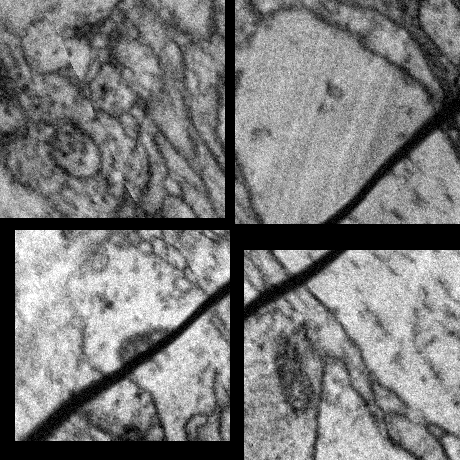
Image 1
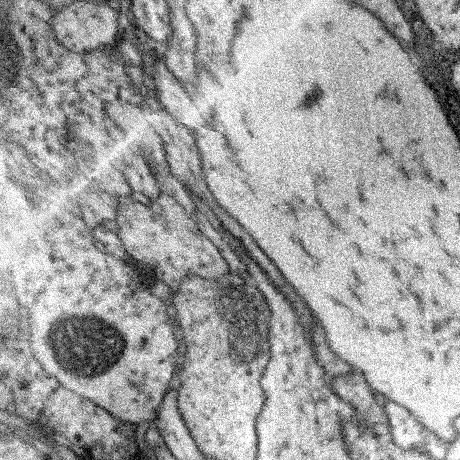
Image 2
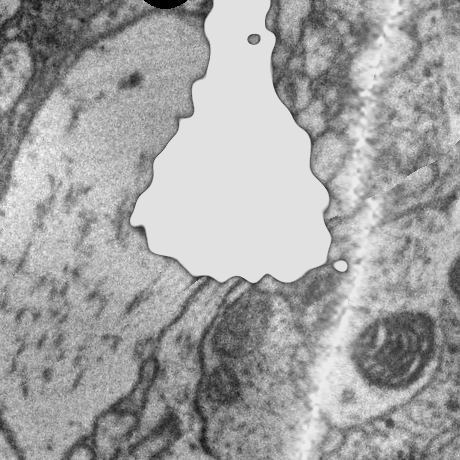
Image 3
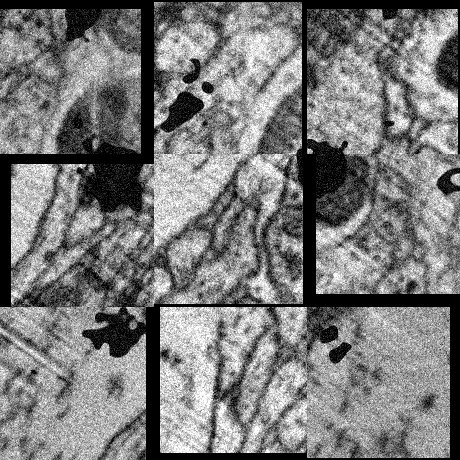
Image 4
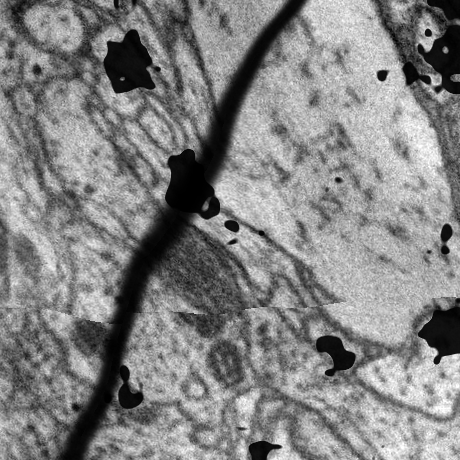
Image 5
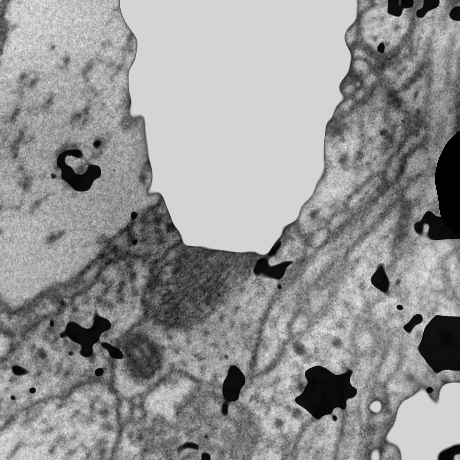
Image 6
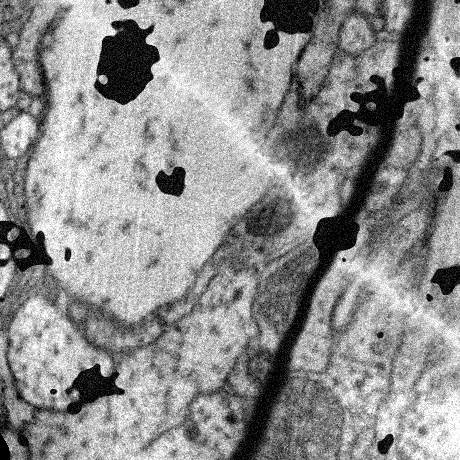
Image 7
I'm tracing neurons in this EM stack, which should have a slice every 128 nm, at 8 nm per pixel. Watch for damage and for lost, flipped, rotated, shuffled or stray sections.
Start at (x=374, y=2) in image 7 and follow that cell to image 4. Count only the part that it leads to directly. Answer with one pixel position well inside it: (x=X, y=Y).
(x=259, y=369)

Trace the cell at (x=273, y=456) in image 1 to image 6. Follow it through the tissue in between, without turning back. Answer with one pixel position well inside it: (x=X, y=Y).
(x=208, y=301)

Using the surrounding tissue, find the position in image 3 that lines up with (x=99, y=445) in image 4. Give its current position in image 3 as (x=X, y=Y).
(x=174, y=306)

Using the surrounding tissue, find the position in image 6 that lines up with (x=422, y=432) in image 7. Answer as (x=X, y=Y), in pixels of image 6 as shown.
(x=336, y=456)

